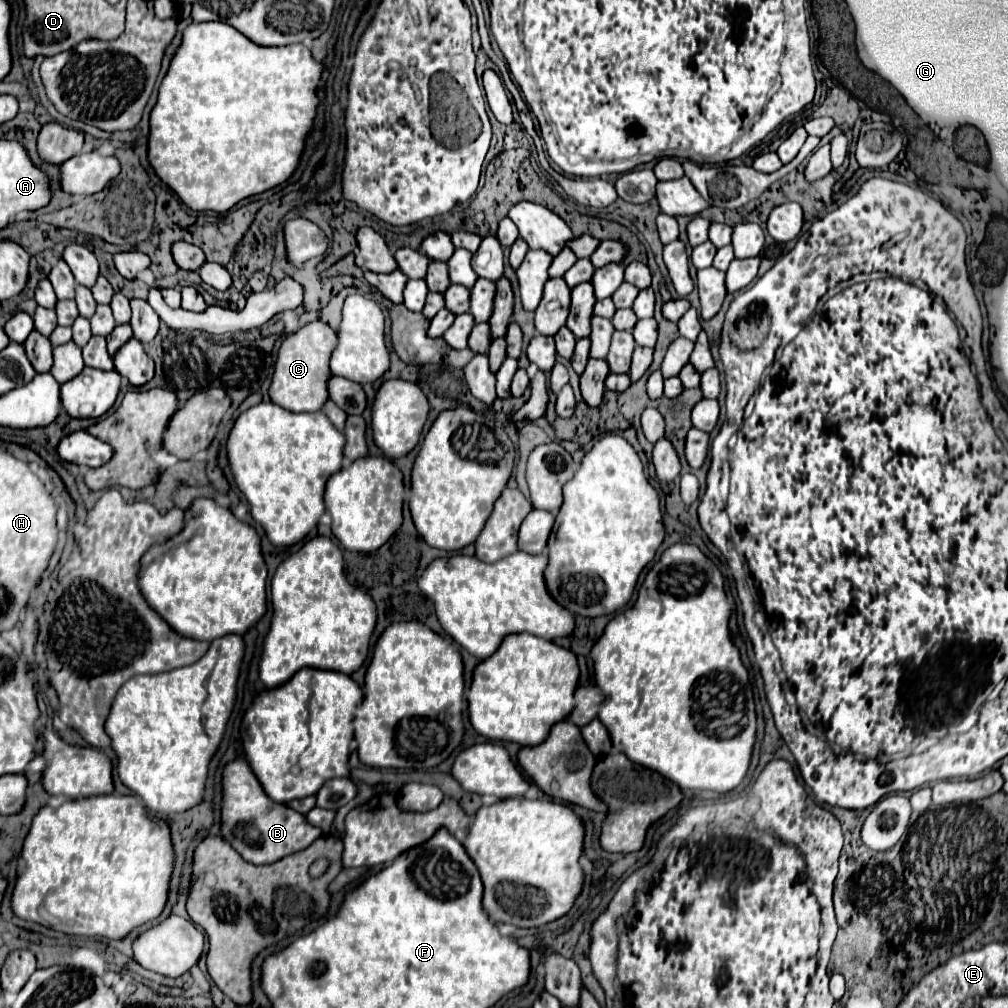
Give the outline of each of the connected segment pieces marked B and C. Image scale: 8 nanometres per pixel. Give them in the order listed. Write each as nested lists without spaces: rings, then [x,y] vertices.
[[[245,759],[227,763],[223,771],[223,791],[223,839],[227,839],[227,843],[253,865],[271,865],[281,857],[307,849],[315,839],[323,837],[323,829],[311,825],[305,815],[289,805],[271,801]]]
[[[323,321],[307,323],[297,333],[289,335],[281,345],[275,363],[273,383],[269,389],[271,401],[287,411],[321,411],[329,399],[327,393],[327,381],[331,379],[329,359],[335,347],[337,347],[337,333]]]

